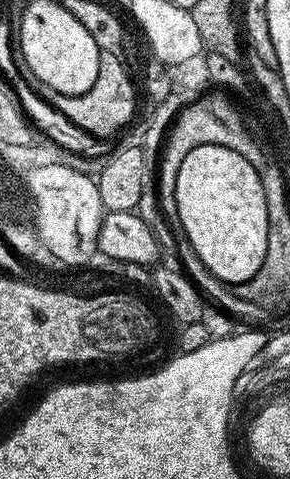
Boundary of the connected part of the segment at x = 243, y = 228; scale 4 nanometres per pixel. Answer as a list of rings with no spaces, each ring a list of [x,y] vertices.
[[[215,142],[205,144],[193,148],[193,152],[189,152],[189,156],[185,156],[185,160],[179,162],[179,171],[175,173],[175,184],[177,222],[183,225],[183,230],[187,233],[185,242],[194,251],[194,257],[200,260],[208,273],[220,283],[248,282],[265,260],[269,232],[265,192],[261,188],[256,163],[248,160],[246,153],[230,145],[218,146]]]

